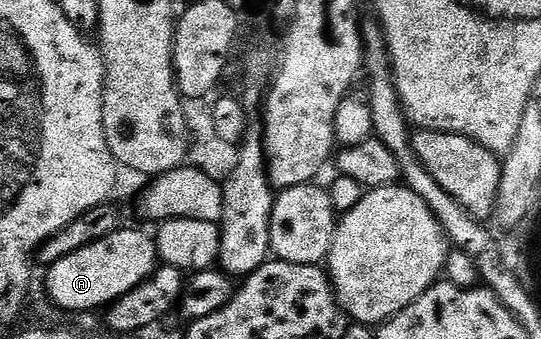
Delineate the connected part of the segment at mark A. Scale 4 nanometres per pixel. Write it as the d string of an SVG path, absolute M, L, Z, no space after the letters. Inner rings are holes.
M120 228L49 266L46 297L63 312L99 310L133 292L157 269L155 239L143 230Z

